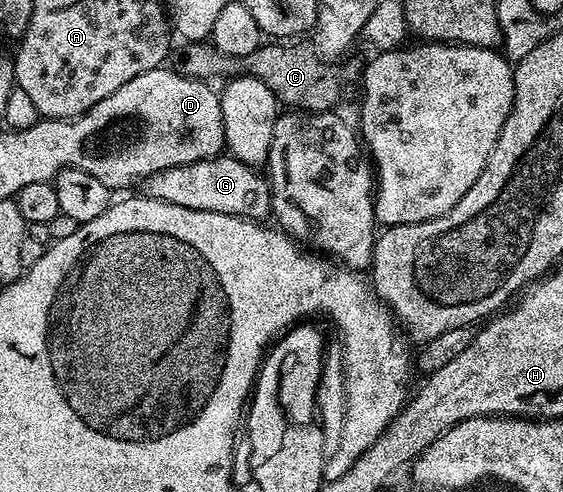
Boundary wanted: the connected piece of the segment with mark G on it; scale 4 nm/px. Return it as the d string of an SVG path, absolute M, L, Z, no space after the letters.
M220 154L210 160L198 160L185 166L161 170L142 181L141 192L149 200L164 200L173 206L185 206L189 210L245 216L256 222L272 215L268 177L258 167L251 167L230 154Z

